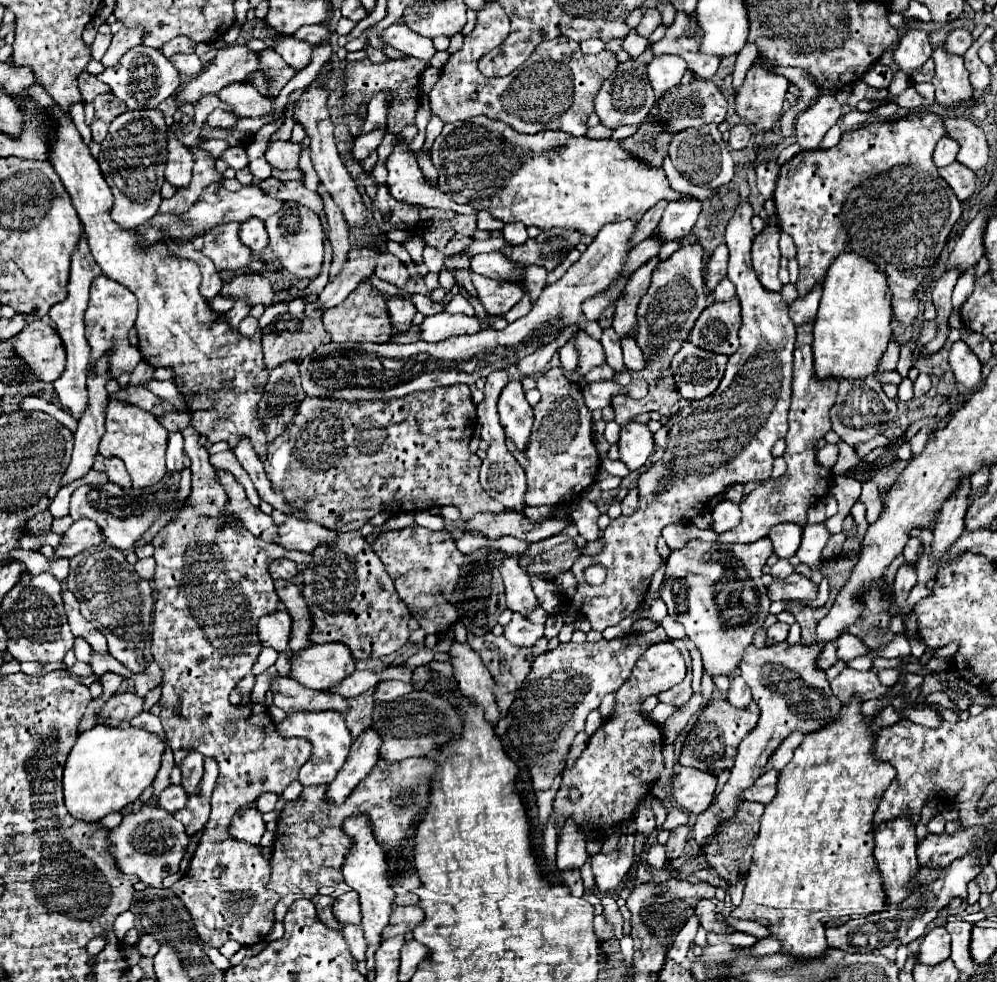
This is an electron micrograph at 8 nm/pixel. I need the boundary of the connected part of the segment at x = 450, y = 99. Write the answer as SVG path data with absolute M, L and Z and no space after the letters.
M486 3L486 7L478 11L474 31L470 35L466 35L464 47L460 51L456 51L454 55L450 55L448 63L442 69L442 75L440 75L438 83L430 91L432 93L432 105L430 105L432 113L438 115L444 123L454 123L454 121L470 119L470 117L476 117L476 115L486 115L490 119L504 121L512 129L522 131L522 133L538 133L538 131L544 131L544 129L552 129L552 131L570 133L574 137L586 135L586 131L588 131L586 119L594 111L596 93L598 93L600 85L618 67L616 55L612 51L608 51L608 49L604 49L598 55L584 55L576 41L570 41L566 37L556 37L552 41L542 41L542 45L538 45L536 51L532 51L528 61L522 63L510 75L506 75L506 77L490 77L488 79L478 71L478 59L484 53L492 51L494 45L502 43L508 37L508 33L510 33L510 19L504 13L504 9L498 3Z

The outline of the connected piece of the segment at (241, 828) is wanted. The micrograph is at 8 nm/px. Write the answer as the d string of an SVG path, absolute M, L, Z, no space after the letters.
M256 807L240 809L230 823L230 835L246 841L250 845L258 845L262 839L262 833L266 831L266 823L262 819L262 813Z

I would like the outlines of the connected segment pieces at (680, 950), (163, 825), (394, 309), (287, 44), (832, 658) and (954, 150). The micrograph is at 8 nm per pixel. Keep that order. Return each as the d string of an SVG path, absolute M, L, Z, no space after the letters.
M692 915L678 932L670 951L668 951L668 957L674 959L676 963L684 963L699 928L700 919L698 919L698 915Z
M144 805L138 813L124 813L122 823L110 833L110 843L118 867L122 867L122 873L138 875L140 881L162 888L164 877L178 873L178 865L186 853L190 837L172 813L156 805Z
M376 290L376 293L386 296L388 311L390 311L390 317L392 317L392 325L394 325L396 333L406 333L406 331L410 329L410 325L412 325L412 317L414 317L414 313L416 313L416 307L414 307L410 301L406 301L406 299L400 299L400 297L388 297L388 294L385 294L379 290Z
M270 27L270 31L274 33L272 35L272 41L274 41L274 49L282 55L282 59L288 63L288 65L294 65L296 69L302 69L310 63L310 53L312 53L312 45L306 45L306 41L302 39L296 39L294 35L284 35L276 29Z
M830 643L830 645L826 645L826 649L824 649L824 653L822 653L822 657L820 657L820 669L828 669L828 667L832 667L834 663L838 661L838 655L836 655L836 645L834 643Z
M944 135L938 141L936 149L934 149L934 163L938 167L946 167L946 165L950 165L950 163L956 161L956 155L958 155L958 141L954 141L952 137Z

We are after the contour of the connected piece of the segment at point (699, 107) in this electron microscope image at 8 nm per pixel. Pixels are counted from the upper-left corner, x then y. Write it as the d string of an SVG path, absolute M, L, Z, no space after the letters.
M692 81L690 85L678 85L664 93L658 119L668 121L670 131L678 133L686 127L698 127L704 123L722 123L726 119L728 101L720 93L714 81Z

